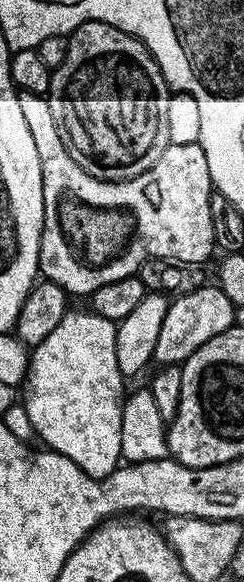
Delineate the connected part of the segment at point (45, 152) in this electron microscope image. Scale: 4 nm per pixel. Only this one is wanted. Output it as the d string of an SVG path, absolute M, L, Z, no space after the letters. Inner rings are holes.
M18 91L18 100L20 101L20 110L24 112L24 121L28 121L28 130L32 132L32 141L36 141L36 153L40 153L42 188L44 189L44 229L42 230L42 240L40 241L38 270L43 280L60 285L71 296L83 295L83 297L89 297L93 295L96 289L100 289L100 285L108 285L108 281L120 281L120 277L137 275L144 265L144 261L149 259L175 259L177 263L202 265L205 264L204 261L210 254L215 254L216 248L212 237L212 213L210 212L212 184L208 173L208 157L204 157L204 149L201 143L170 145L164 149L164 153L160 153L160 161L156 161L156 165L152 165L152 169L119 183L109 183L84 173L84 169L80 169L80 165L76 165L76 161L72 161L72 157L66 151L64 141L60 141L60 129L56 129L56 120L52 117L49 98L36 93Z

